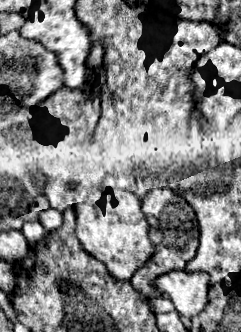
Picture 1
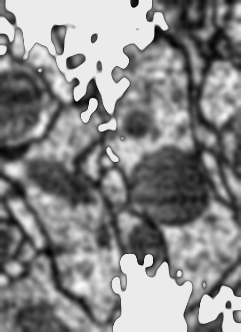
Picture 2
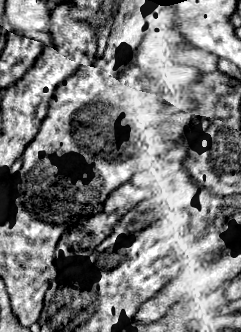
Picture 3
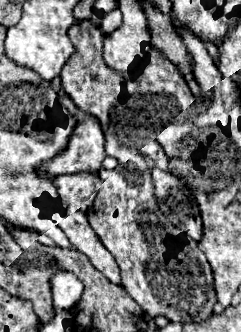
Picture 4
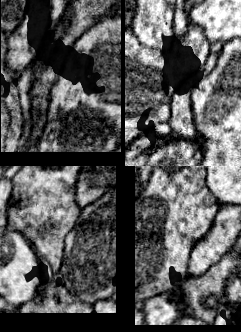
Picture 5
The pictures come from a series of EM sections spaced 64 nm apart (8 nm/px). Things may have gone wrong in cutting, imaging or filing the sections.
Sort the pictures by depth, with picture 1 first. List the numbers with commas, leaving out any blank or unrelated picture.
1, 2, 3, 4, 5

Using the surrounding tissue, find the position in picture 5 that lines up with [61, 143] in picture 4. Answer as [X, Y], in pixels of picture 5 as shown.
[207, 114]

